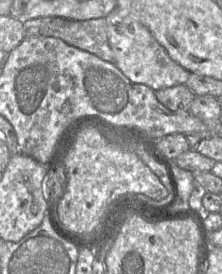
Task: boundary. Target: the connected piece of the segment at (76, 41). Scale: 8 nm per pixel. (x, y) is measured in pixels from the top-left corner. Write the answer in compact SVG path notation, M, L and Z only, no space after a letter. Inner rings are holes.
M39 17L24 21L25 37L55 37L78 49L114 63L108 40L106 18L71 20L62 17Z

